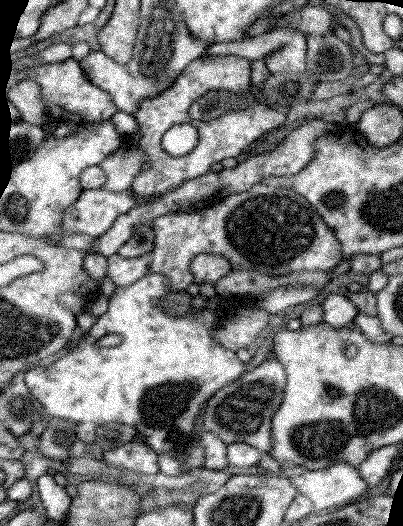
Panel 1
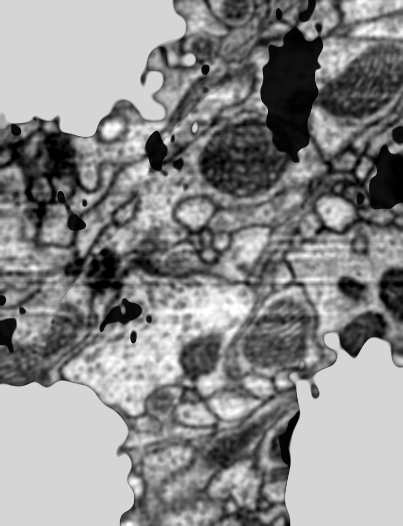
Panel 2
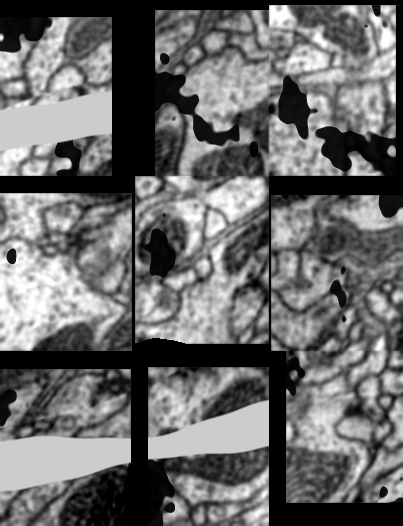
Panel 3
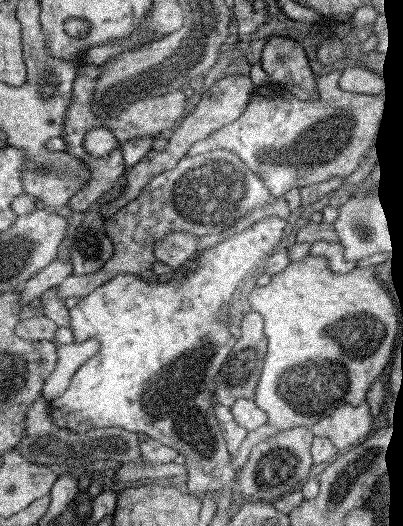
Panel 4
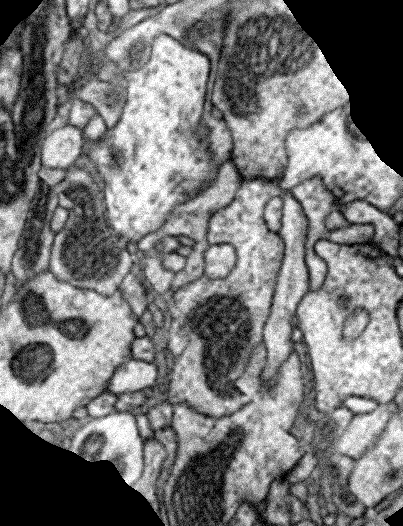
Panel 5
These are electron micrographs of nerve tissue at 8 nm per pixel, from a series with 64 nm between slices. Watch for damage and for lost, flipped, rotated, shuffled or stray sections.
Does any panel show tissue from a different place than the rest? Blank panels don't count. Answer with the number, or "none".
none

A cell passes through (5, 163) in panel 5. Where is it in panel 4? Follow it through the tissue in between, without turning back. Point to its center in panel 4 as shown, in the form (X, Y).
(260, 480)

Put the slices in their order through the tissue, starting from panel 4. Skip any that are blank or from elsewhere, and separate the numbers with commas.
4, 3, 1, 2, 5

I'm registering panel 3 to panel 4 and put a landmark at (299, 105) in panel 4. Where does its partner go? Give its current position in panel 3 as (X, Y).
(207, 385)

